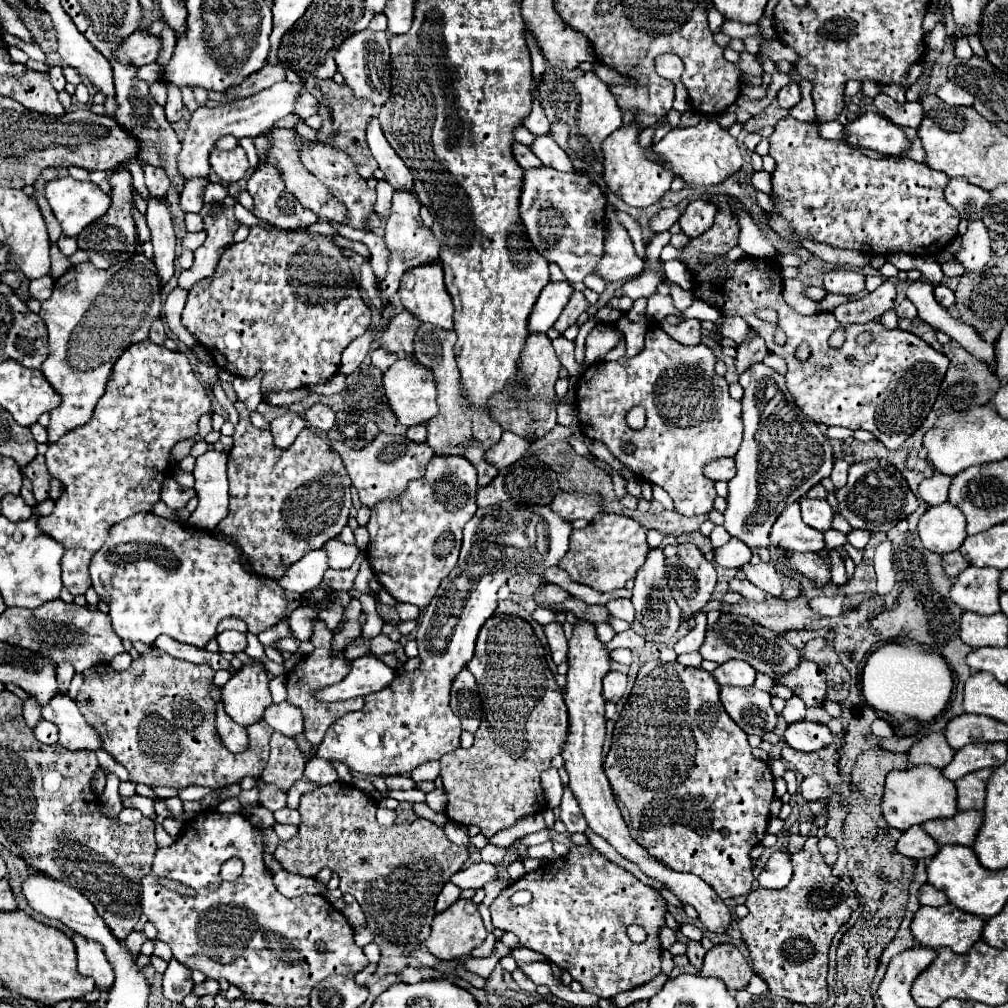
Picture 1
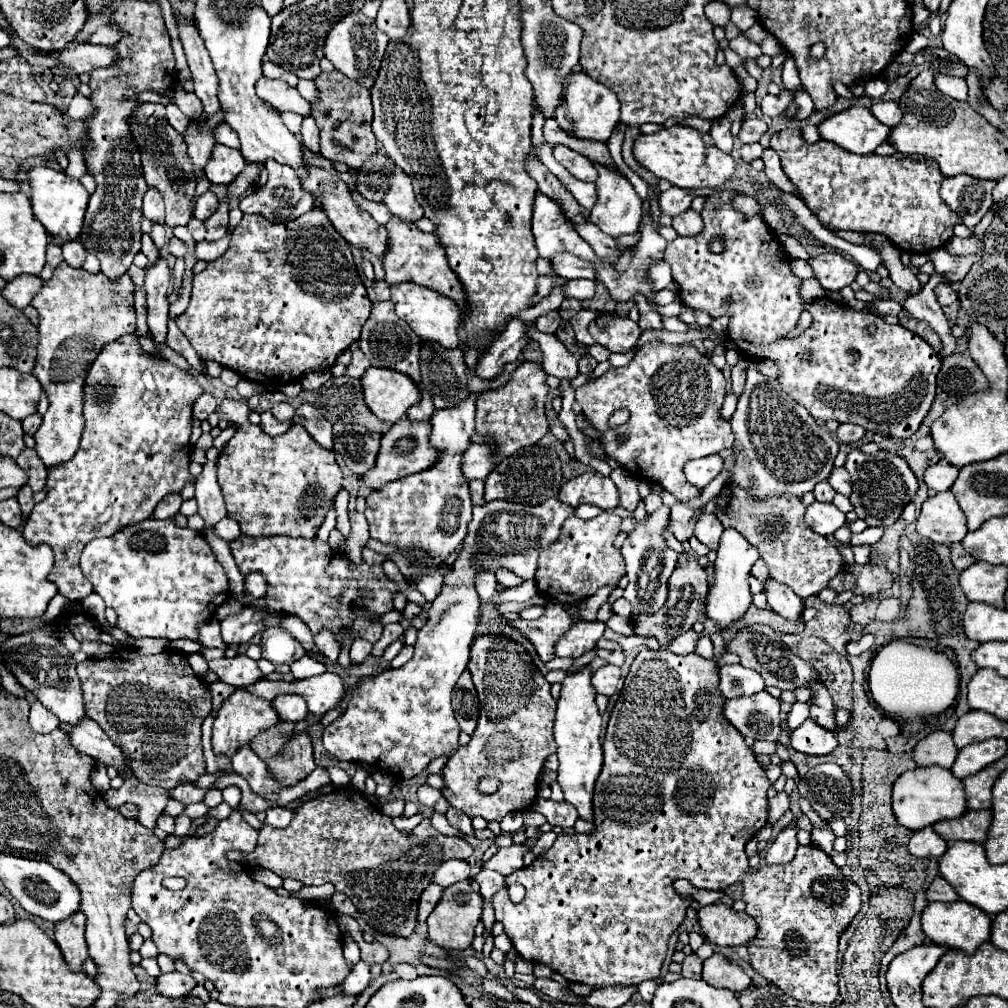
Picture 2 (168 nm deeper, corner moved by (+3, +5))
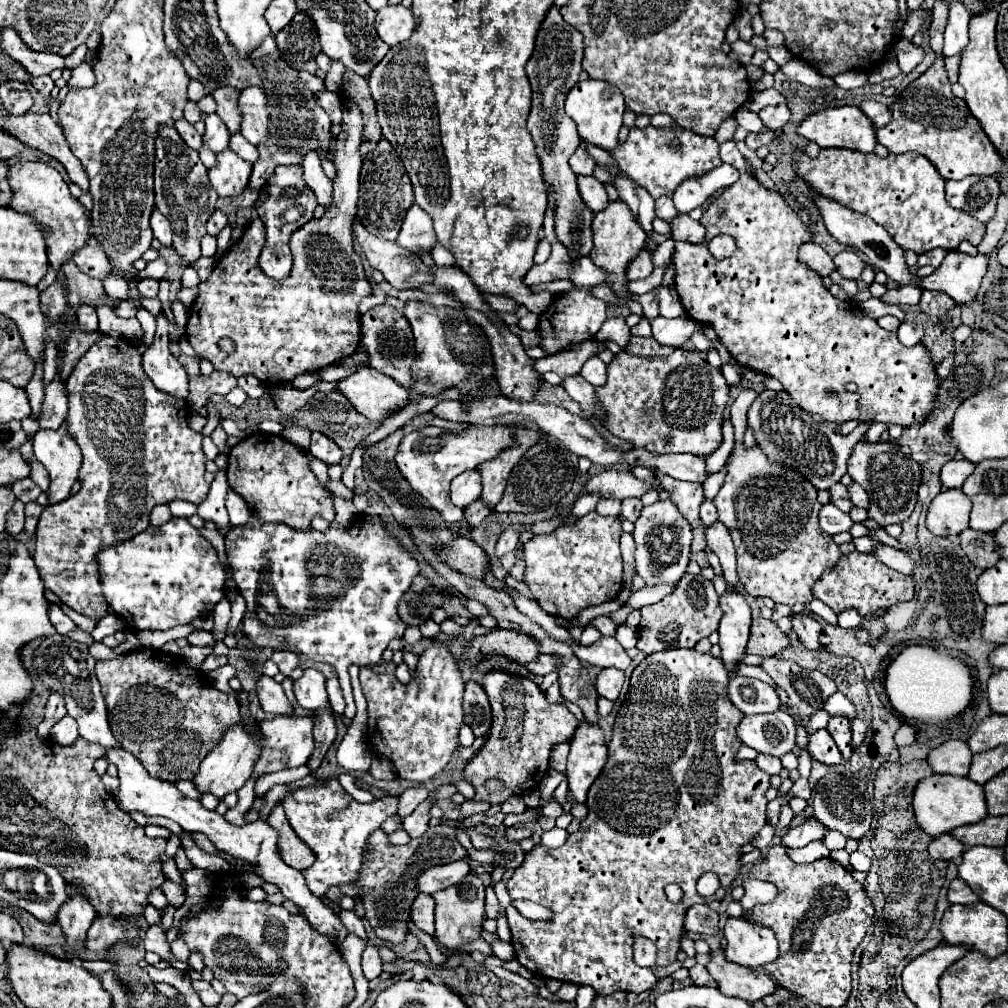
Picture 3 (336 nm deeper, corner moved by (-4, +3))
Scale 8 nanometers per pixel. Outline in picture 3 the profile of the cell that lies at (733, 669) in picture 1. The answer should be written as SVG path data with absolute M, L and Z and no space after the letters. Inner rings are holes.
M732 676L728 682L728 696L742 714L764 714L776 712L780 708L780 700L774 688L756 678Z

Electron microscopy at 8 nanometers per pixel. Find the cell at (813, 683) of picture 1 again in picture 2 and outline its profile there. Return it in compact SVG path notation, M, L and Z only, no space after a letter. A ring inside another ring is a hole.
M813 684L811 690L815 690L815 698L809 702L809 706L811 706L811 720L815 720L825 730L835 732L837 730L835 706L833 706L833 700L831 700L827 688L823 684Z

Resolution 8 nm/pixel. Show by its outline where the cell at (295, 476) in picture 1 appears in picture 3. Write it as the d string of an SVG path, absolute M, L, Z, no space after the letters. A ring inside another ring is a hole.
M254 432L232 446L228 458L228 484L244 498L260 522L286 524L294 530L308 530L314 518L334 522L332 500L320 488L314 472L310 470L310 462L314 458L306 450L294 446L286 438Z

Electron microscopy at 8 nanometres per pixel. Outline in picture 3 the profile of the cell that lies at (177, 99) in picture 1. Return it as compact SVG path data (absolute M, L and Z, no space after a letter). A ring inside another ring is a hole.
M180 118L180 120L176 120L176 130L180 132L180 136L182 136L182 140L190 146L190 148L194 148L194 150L200 150L200 144L202 144L202 138L200 138L200 134L196 132L196 128L194 128L194 124L190 124L188 120L184 120L184 118Z

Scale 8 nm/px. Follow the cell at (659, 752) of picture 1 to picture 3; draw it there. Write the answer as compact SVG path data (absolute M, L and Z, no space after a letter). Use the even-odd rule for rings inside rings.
M672 648L672 650L662 650L656 654L646 656L636 670L630 676L630 688L626 692L626 700L620 706L620 712L616 716L614 722L614 734L612 740L608 744L608 762L602 768L600 776L596 778L596 782L592 784L590 792L588 792L588 816L586 820L580 822L580 830L576 834L570 834L568 840L554 850L536 846L532 850L532 854L526 858L524 866L516 868L514 876L508 880L508 892L514 900L530 900L536 902L540 906L546 906L552 912L552 920L528 920L524 918L514 906L506 908L506 916L508 916L508 924L512 930L512 946L516 952L518 962L528 968L530 972L544 976L544 978L556 978L556 980L564 980L564 982L574 982L574 984L588 984L592 986L598 994L612 994L616 990L624 990L624 992L646 992L652 990L658 982L656 974L652 968L640 968L634 964L632 960L632 946L634 946L634 934L650 938L656 948L658 948L658 960L656 966L668 966L670 962L676 960L676 954L680 950L680 936L684 930L684 914L692 904L704 902L710 904L712 901L721 901L726 894L726 890L732 886L732 882L740 876L740 868L742 868L742 846L748 844L758 832L760 828L766 824L766 796L764 792L770 786L770 774L762 772L754 760L738 760L736 754L742 746L742 742L736 736L736 726L742 720L744 714L740 714L740 710L736 710L736 706L732 706L730 698L728 698L728 684L730 676L728 670L724 670L724 662L720 662L720 658L714 658L712 654L702 654L696 650L680 650L680 648ZM704 872L716 872L720 876L720 888L716 894L706 898L700 896L696 892L696 880L704 874ZM666 884L678 884L684 890L684 902L680 904L670 904L668 898L664 896L664 886Z

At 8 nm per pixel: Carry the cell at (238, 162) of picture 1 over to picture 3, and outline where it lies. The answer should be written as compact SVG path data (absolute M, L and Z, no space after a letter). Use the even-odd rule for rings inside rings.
M230 148L216 154L216 164L210 168L208 178L218 196L238 196L252 174L252 164L244 162Z

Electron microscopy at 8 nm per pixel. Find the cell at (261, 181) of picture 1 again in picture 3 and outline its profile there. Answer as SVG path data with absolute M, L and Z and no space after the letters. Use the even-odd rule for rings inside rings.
M278 166L274 174L268 178L268 190L270 196L264 202L264 206L256 208L260 220L266 226L266 246L260 254L260 266L270 278L286 278L292 268L292 254L288 250L288 238L294 230L304 226L312 216L316 208L316 196L302 180L302 168L300 166Z

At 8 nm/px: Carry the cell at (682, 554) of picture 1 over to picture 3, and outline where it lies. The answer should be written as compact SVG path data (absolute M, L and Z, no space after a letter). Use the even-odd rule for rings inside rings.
M688 574L678 582L672 594L664 596L660 602L642 606L640 620L640 638L636 648L644 654L654 654L668 648L694 648L694 644L712 632L718 630L718 622L722 618L722 610L718 606L718 594L710 580L700 574Z

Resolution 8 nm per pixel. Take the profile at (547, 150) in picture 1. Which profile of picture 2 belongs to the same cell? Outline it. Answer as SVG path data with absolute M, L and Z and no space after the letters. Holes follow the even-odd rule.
M561 144L553 146L553 156L555 156L555 160L559 164L563 164L579 180L595 182L597 176L599 176L597 170L595 170L595 166L585 156L581 156L579 152L575 152L575 150L567 148L567 146L561 146Z

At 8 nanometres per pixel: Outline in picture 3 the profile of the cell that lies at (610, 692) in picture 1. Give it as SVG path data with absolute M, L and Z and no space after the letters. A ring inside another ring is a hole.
M604 668L596 678L596 690L608 700L616 700L624 684L624 672L618 668Z

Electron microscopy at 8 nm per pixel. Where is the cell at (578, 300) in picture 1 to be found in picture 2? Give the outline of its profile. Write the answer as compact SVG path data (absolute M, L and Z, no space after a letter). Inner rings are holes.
M553 310L553 312L547 312L547 314L539 316L539 318L535 320L535 326L537 326L539 332L555 334L555 330L559 328L559 322L561 322L561 316L559 316L557 310Z

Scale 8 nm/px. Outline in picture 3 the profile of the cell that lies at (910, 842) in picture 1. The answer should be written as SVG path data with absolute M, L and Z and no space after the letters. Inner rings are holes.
M940 834L928 844L928 854L940 860L956 860L964 852L964 846L950 834Z

